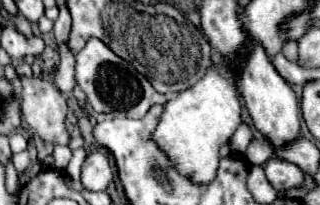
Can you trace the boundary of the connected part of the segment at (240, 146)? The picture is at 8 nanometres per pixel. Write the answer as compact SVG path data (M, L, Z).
M243 123L243 125L235 131L235 135L231 137L229 147L231 147L231 151L233 151L235 155L243 155L249 143L251 143L251 129Z

